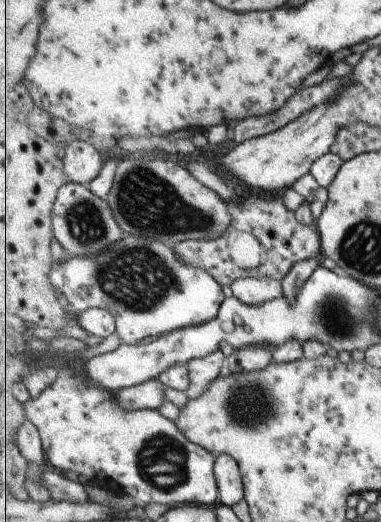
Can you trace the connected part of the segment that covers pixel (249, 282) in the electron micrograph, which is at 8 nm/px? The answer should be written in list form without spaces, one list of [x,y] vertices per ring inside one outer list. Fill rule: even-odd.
[[[269,277],[260,279],[241,278],[231,286],[231,289],[233,295],[250,306],[264,304],[284,294],[282,280]]]

